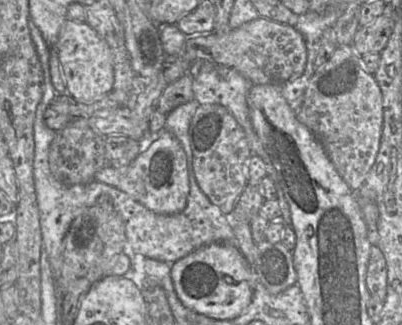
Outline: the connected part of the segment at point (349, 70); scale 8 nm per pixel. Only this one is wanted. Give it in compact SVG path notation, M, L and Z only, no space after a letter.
M352 44L337 45L330 59L315 68L297 108L297 118L322 144L335 170L348 187L352 191L359 190L379 150L383 127L383 97L374 74L365 69L361 55Z

